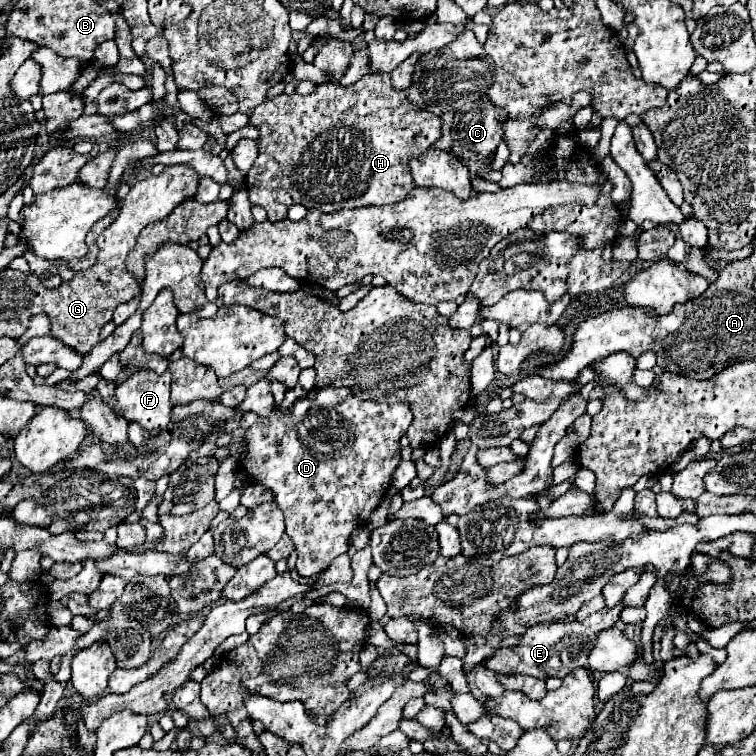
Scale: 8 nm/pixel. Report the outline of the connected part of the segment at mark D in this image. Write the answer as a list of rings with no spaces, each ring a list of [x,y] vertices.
[[[322,387],[314,393],[298,399],[290,409],[274,407],[270,417],[258,417],[258,421],[244,433],[244,453],[240,459],[240,471],[250,483],[266,485],[284,513],[286,533],[298,549],[296,571],[302,577],[316,577],[338,555],[346,553],[348,539],[356,527],[364,527],[370,521],[372,511],[380,505],[390,487],[392,473],[400,463],[400,437],[412,423],[412,413],[406,403],[376,403],[354,399],[350,389]]]

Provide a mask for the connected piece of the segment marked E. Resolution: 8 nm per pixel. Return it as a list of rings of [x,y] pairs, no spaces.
[[[618,603],[616,607],[608,609],[604,607],[602,611],[590,615],[586,621],[578,623],[542,623],[542,625],[534,625],[530,629],[524,631],[524,635],[520,635],[520,643],[516,647],[500,647],[492,657],[488,657],[482,665],[486,665],[486,669],[492,669],[500,675],[530,675],[536,679],[548,679],[548,677],[560,677],[564,679],[570,671],[578,669],[578,667],[586,667],[586,657],[590,647],[594,645],[596,633],[602,629],[610,629],[616,621],[618,615],[622,611],[622,603]]]

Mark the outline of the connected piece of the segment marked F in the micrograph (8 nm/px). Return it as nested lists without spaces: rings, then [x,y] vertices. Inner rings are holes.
[[[136,371],[134,375],[130,375],[124,383],[120,383],[114,391],[114,397],[118,401],[118,407],[122,411],[122,417],[128,423],[138,423],[142,429],[146,431],[160,431],[166,429],[166,425],[170,423],[170,373],[154,373],[154,371]]]

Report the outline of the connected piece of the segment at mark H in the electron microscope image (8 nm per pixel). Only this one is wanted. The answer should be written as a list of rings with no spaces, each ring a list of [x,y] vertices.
[[[364,75],[360,81],[342,87],[340,83],[326,83],[326,85],[318,85],[314,93],[310,95],[278,95],[276,99],[264,101],[262,105],[258,105],[254,109],[254,113],[250,115],[250,125],[256,127],[260,131],[260,137],[256,139],[258,143],[258,157],[252,165],[252,169],[246,173],[246,189],[250,195],[250,203],[252,205],[260,205],[266,209],[268,213],[268,221],[276,223],[286,219],[288,207],[294,203],[304,205],[306,209],[318,209],[318,211],[340,211],[340,209],[354,209],[354,207],[364,207],[364,205],[388,205],[388,203],[396,203],[396,201],[404,201],[404,197],[412,191],[412,177],[410,177],[410,169],[408,169],[408,161],[414,157],[420,157],[438,137],[440,137],[440,117],[434,113],[428,113],[420,107],[416,107],[414,103],[410,103],[406,99],[406,93],[402,89],[394,89],[390,85],[390,75]]]

